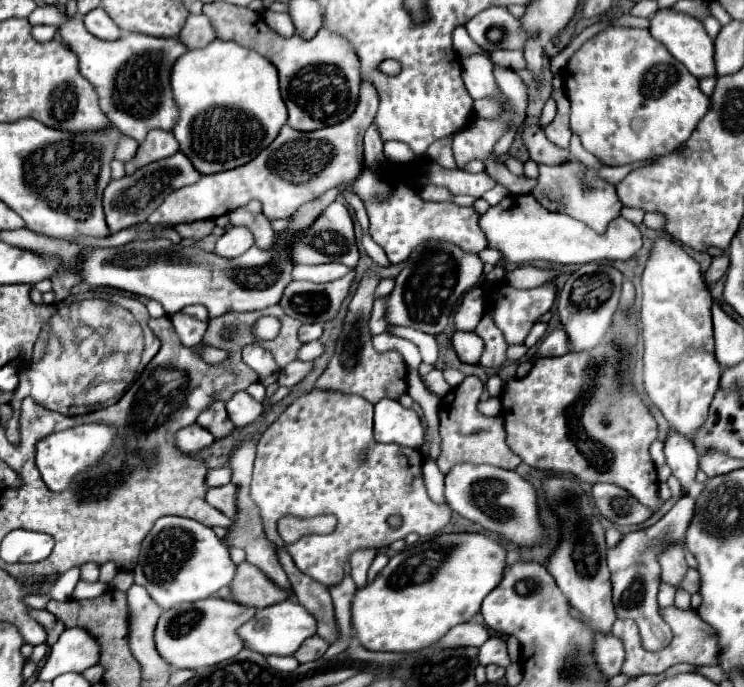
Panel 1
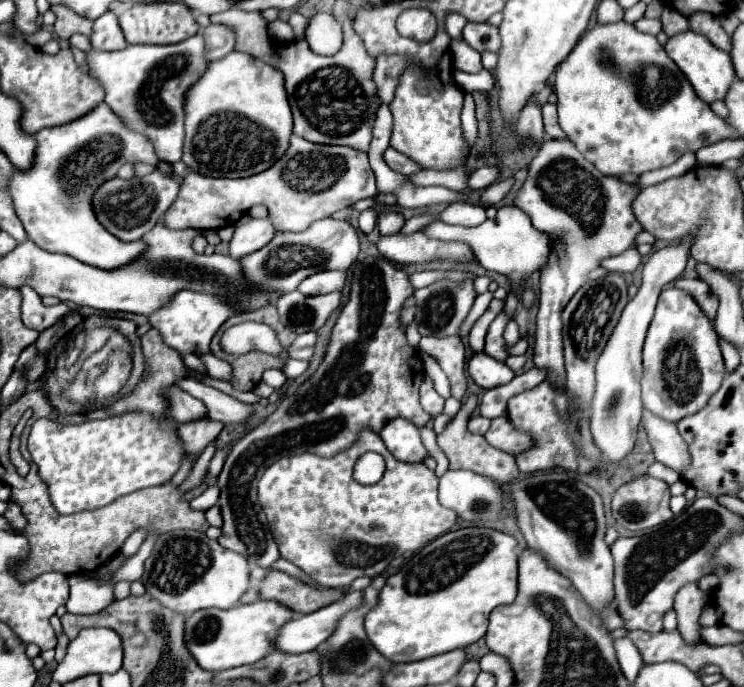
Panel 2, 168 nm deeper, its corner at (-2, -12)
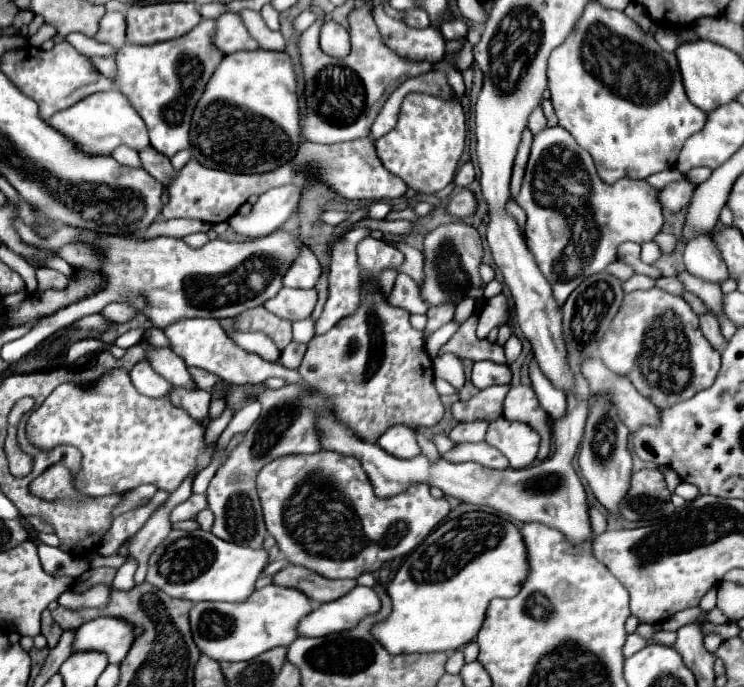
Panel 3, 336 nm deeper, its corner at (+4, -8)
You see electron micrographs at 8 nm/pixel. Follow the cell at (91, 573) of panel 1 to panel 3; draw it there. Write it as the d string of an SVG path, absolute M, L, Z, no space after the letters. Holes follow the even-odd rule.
M193 494L189 500L185 500L183 504L175 506L175 508L171 510L169 520L171 520L171 524L181 522L181 520L191 520L191 518L195 518L203 508L207 508L207 496L205 496L205 494Z

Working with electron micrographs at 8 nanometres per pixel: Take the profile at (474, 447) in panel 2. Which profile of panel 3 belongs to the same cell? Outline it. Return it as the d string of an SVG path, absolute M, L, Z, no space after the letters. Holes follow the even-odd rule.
M485 442L479 444L455 444L449 452L443 454L445 460L451 462L477 462L485 468L505 470L509 466L507 458L493 446L487 446Z

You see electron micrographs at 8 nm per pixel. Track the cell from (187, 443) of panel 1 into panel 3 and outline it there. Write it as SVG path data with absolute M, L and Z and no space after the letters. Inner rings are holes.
M173 388L169 394L171 402L183 408L187 414L203 422L209 416L209 392L203 390L183 390L183 388Z

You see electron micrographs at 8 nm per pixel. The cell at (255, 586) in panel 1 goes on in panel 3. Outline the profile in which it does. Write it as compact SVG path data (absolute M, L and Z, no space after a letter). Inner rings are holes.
M285 566L273 576L273 582L285 588L295 588L317 604L341 598L357 586L355 580L329 580L301 566Z

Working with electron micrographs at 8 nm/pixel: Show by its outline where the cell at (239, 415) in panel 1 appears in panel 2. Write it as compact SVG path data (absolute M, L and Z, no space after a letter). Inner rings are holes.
M179 380L177 386L185 392L189 392L193 398L201 400L209 412L209 416L213 416L213 420L221 420L221 422L245 422L245 418L253 412L253 408L249 404L243 404L227 394L223 394L221 390L215 390L199 380Z

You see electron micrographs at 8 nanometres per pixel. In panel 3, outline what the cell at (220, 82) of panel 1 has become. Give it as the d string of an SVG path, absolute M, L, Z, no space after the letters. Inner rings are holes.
M253 50L223 56L193 112L193 158L207 168L239 174L261 174L289 162L301 142L295 90L293 64L285 52Z

